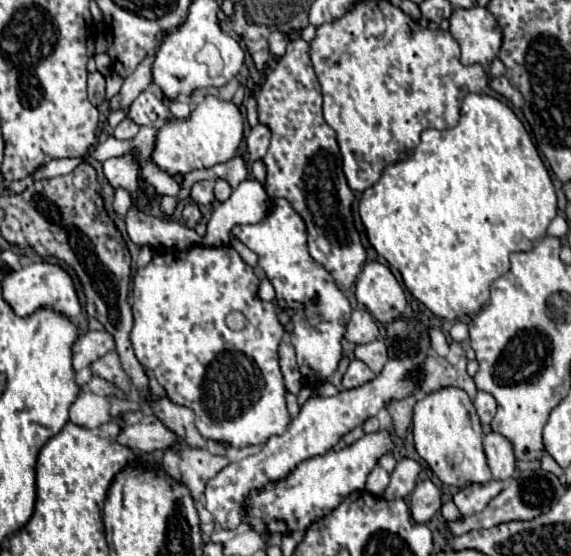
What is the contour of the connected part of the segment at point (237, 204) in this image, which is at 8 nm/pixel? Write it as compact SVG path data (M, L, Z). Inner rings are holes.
M244 180L232 196L220 204L208 222L204 244L228 244L230 232L238 224L258 224L270 210L270 198L258 180Z

